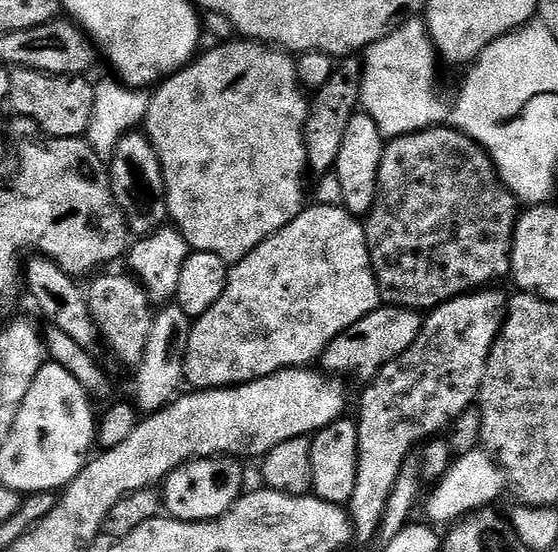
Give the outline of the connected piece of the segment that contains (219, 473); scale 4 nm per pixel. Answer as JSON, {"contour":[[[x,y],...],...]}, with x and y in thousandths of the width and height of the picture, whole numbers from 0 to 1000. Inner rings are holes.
{"contour":[[[358,828],[317,846],[289,886],[297,935],[321,944],[380,944],[409,929],[439,886],[428,842],[418,828]]]}

